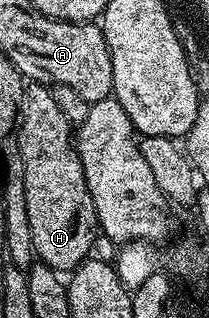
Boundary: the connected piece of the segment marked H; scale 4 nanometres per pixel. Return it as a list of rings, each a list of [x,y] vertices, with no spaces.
[[[28,81],[24,85],[18,138],[17,157],[23,165],[25,204],[29,207],[29,232],[33,232],[35,257],[53,271],[75,271],[92,253],[99,221],[73,141],[72,124],[53,100],[50,89],[41,82]]]

